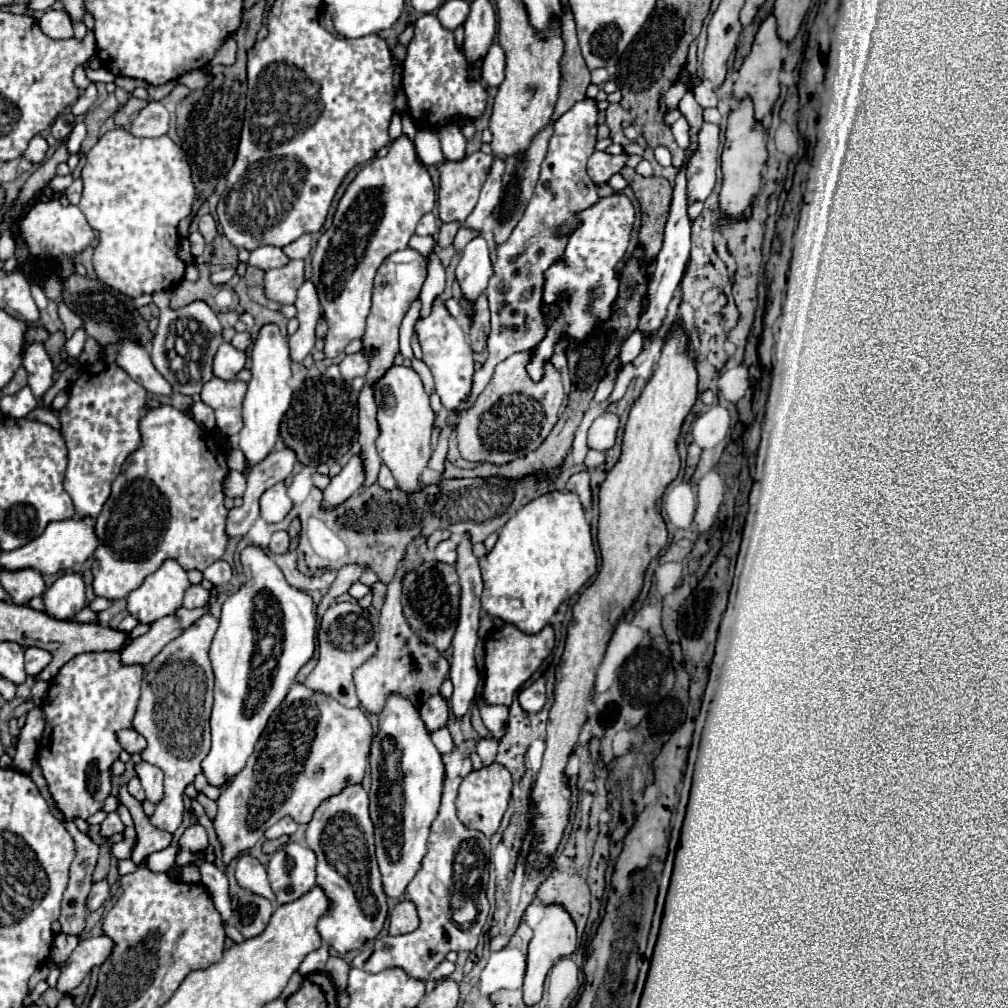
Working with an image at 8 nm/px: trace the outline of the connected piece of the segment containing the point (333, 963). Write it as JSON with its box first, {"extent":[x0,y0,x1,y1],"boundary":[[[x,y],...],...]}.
{"extent":[325,957,351,991],"boundary":[[[331,957],[331,959],[327,961],[325,973],[329,973],[329,977],[333,977],[333,983],[335,983],[337,987],[341,987],[341,991],[343,991],[345,985],[347,985],[349,969],[351,969],[349,963],[345,963],[345,961],[339,959],[339,957]]]}

